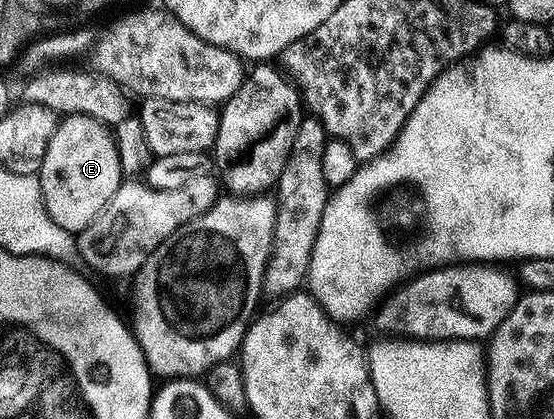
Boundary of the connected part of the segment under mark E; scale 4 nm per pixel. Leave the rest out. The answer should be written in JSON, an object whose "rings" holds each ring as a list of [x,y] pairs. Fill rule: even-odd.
{"rings":[[[65,115],[57,123],[54,138],[50,138],[50,146],[46,146],[46,158],[42,158],[38,175],[48,216],[54,218],[54,222],[58,222],[62,230],[78,234],[83,228],[90,226],[90,222],[94,222],[94,218],[103,210],[106,202],[110,202],[122,183],[120,159],[109,129],[94,117]]]}

